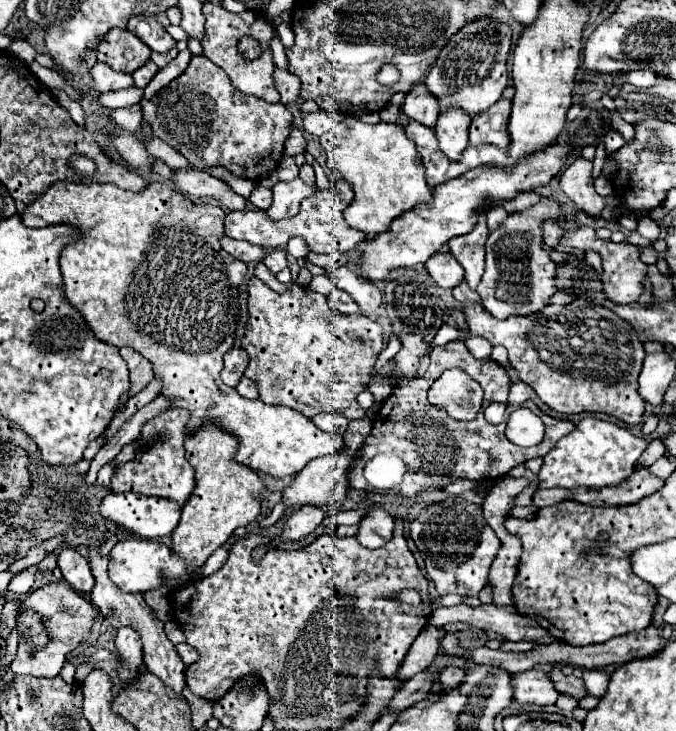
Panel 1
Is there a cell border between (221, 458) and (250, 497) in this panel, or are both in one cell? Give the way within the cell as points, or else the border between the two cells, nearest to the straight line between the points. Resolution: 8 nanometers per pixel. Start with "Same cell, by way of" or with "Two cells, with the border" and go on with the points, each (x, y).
Same cell, by way of (229, 482)

